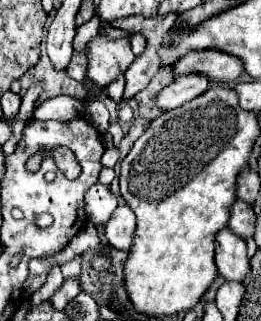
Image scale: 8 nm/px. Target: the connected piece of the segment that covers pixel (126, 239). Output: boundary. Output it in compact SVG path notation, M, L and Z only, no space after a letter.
M118 205L108 223L104 225L106 239L112 247L126 251L132 241L132 231L136 229L136 215L128 205Z

